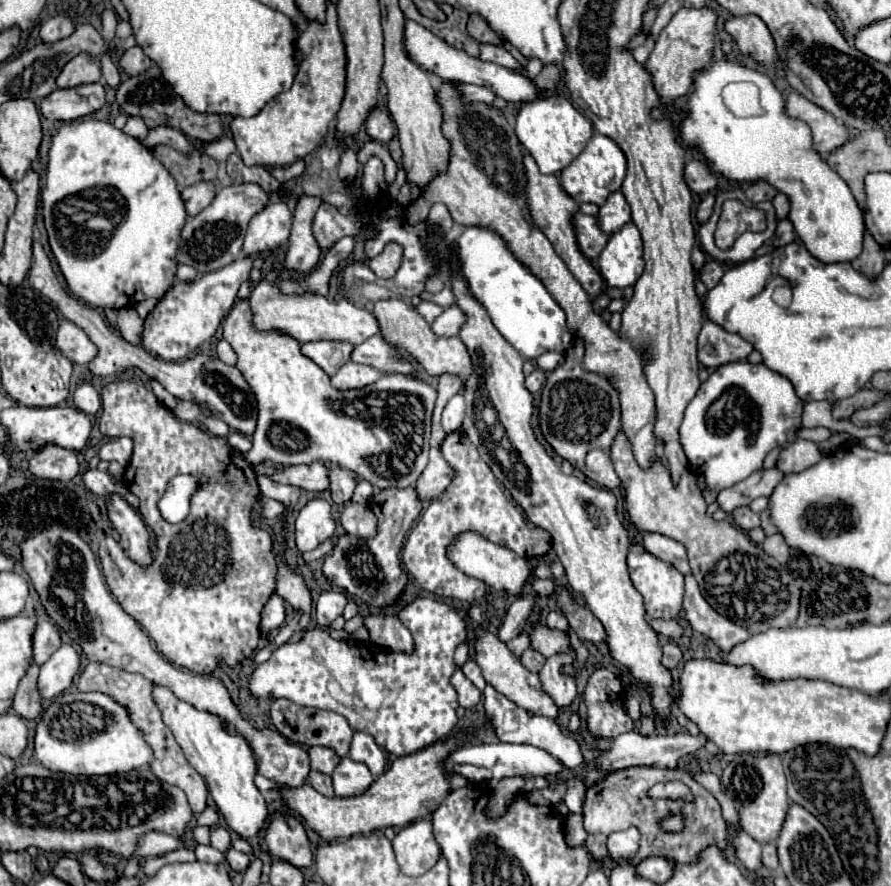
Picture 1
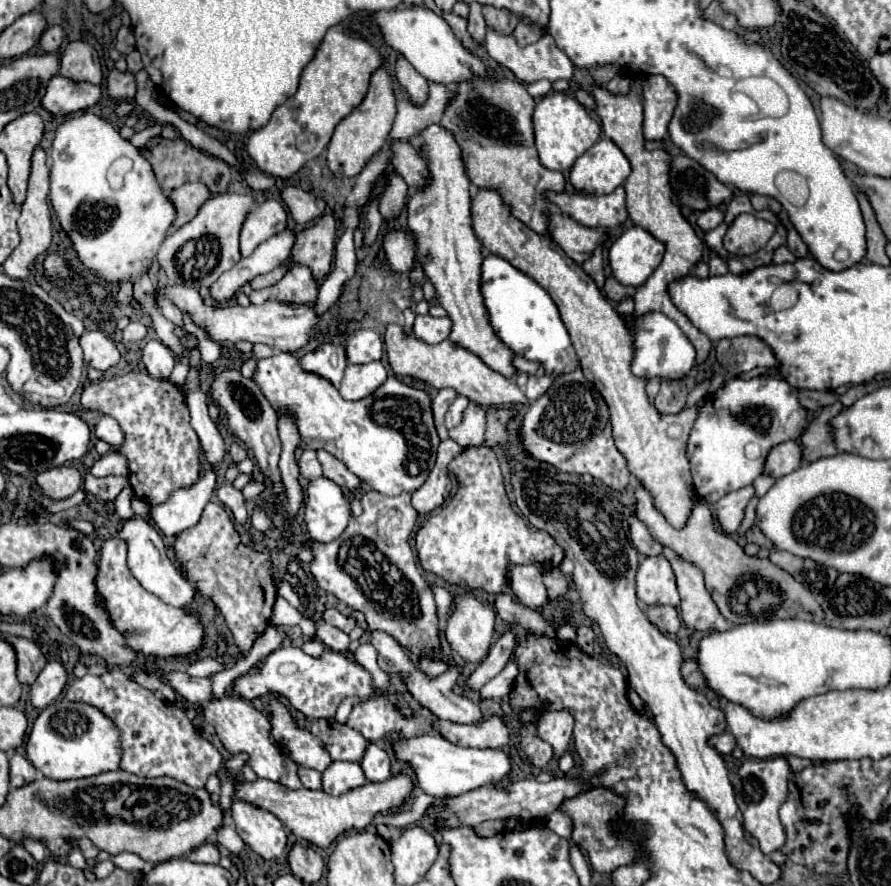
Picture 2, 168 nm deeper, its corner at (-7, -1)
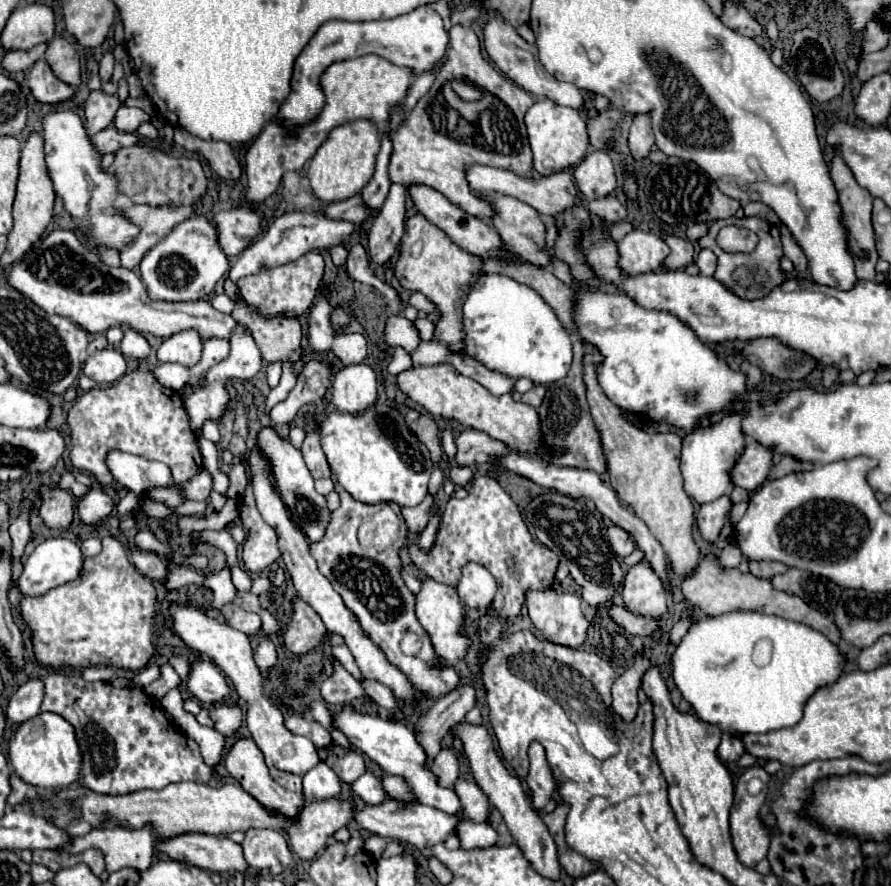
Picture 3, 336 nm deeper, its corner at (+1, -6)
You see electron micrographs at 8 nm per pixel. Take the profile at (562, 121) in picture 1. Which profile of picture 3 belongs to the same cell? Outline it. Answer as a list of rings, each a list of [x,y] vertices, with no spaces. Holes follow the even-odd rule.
[[[538,99],[528,109],[526,129],[528,129],[530,147],[534,153],[534,169],[540,175],[558,173],[558,171],[564,171],[572,165],[578,165],[584,159],[588,145],[590,145],[588,133],[586,133],[586,123],[580,117],[580,113],[572,107],[556,105],[552,99]]]

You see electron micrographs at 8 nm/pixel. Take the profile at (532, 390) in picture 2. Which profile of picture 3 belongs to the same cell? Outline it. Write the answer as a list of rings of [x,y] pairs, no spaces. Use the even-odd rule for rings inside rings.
[[[534,385],[530,391],[526,391],[526,393],[522,395],[522,403],[532,405],[532,407],[538,407],[540,401],[544,399],[544,393],[546,393],[546,389],[544,389],[542,385]]]

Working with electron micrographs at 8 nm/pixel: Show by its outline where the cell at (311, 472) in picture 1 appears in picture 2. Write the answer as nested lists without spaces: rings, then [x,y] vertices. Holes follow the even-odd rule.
[[[304,450],[300,460],[298,460],[298,466],[300,466],[300,474],[306,480],[314,480],[314,478],[322,476],[322,468],[320,468],[320,462],[316,460],[316,452],[314,450]]]

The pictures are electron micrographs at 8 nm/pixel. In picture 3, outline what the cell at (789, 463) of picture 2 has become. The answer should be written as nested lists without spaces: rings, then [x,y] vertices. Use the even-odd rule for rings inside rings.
[[[748,437],[744,453],[732,469],[732,479],[738,487],[754,491],[760,485],[764,485],[770,469],[772,469],[772,449]]]

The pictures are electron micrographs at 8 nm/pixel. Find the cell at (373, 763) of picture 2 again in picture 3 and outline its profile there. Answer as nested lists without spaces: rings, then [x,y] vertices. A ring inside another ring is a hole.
[[[366,771],[364,775],[360,775],[352,783],[352,791],[360,799],[364,799],[368,805],[380,805],[382,799],[384,799],[384,787],[382,787],[380,779],[372,771]]]

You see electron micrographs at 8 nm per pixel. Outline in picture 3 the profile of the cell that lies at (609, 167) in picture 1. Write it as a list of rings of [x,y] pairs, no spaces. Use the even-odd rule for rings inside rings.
[[[598,149],[588,153],[582,163],[574,167],[574,181],[586,199],[610,195],[616,189],[616,171],[610,155]]]

